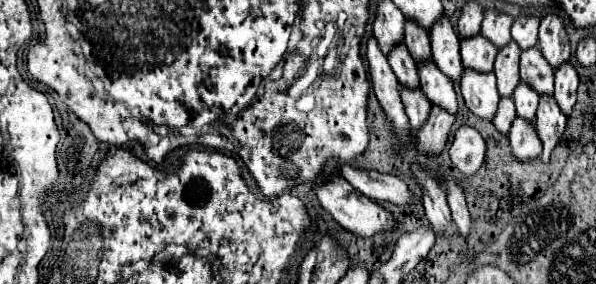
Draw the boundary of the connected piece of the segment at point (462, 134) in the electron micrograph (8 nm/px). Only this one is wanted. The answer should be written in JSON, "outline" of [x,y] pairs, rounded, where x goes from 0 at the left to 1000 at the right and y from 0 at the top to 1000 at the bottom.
{"outline":[[[772,444],[762,465],[755,556],[768,599],[775,599],[779,613],[795,613],[812,570],[812,535],[815,535],[815,507],[799,451]]]}

